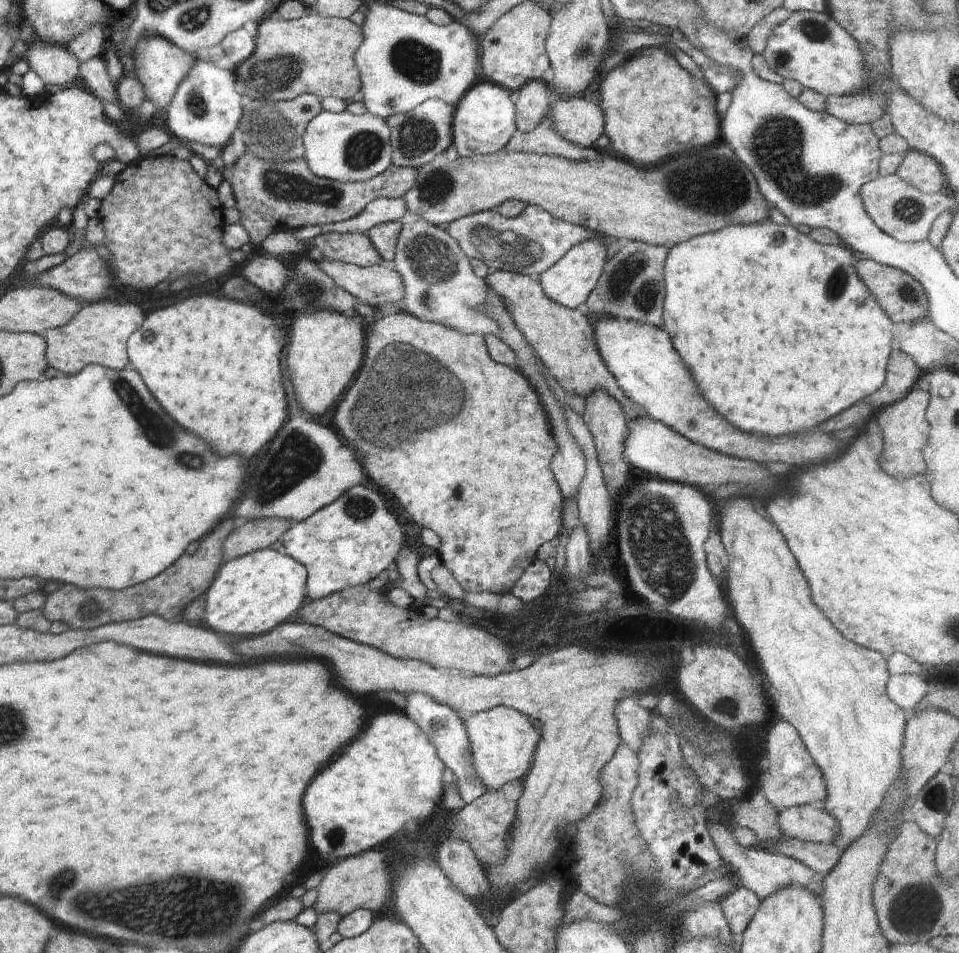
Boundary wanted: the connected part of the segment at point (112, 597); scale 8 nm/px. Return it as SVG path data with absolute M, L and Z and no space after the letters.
M229 515L216 525L200 542L195 554L182 554L173 565L154 578L128 589L83 589L64 583L45 598L45 614L51 623L62 621L70 629L93 629L118 620L132 620L146 615L158 615L174 621L194 599L205 594L218 574L223 560L223 542L236 528L238 518Z

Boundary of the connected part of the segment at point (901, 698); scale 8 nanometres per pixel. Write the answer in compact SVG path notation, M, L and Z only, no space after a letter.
M914 673L890 675L885 684L886 696L907 713L921 702L928 689L927 682Z

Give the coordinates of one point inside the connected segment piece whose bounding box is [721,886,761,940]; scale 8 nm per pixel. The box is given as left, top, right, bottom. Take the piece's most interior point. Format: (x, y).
(739, 907)

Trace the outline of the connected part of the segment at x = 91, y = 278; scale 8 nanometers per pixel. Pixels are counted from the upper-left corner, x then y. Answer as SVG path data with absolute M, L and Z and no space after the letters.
M162 152L154 154L154 156L138 157L136 160L128 163L126 168L114 176L113 186L110 192L101 200L101 206L98 210L97 217L103 224L103 230L105 231L105 246L110 250L112 259L108 262L102 259L94 247L89 247L87 250L80 250L67 260L62 261L58 266L55 266L52 270L37 276L34 280L35 284L46 285L47 287L55 288L62 291L64 294L70 295L72 298L77 298L84 305L91 303L92 301L99 301L100 299L109 298L111 292L116 286L130 286L132 290L150 290L154 288L159 282L172 282L186 276L186 274L198 274L198 278L191 280L192 284L204 284L204 282L210 282L215 279L224 276L230 268L235 264L230 259L231 250L223 243L222 237L224 234L224 226L226 225L223 219L223 201L217 198L218 191L214 190L208 185L202 177L199 177L188 160L178 160L174 156L166 156Z

